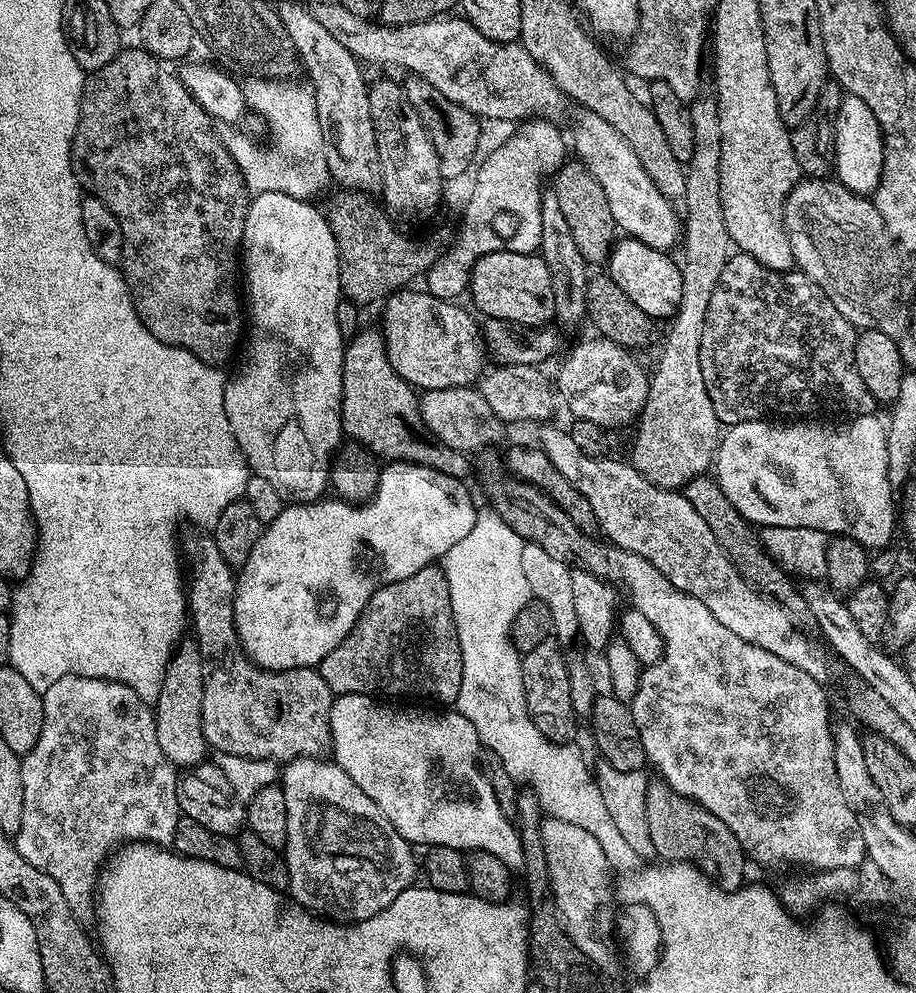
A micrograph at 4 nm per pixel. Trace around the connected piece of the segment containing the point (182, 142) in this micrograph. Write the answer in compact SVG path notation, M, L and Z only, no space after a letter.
M125 47L110 62L106 62L106 66L102 66L97 72L91 73L84 81L84 93L80 99L80 121L76 127L76 133L72 135L72 169L76 175L76 179L80 182L80 187L85 193L98 197L102 202L106 202L106 206L110 206L110 214L114 214L114 218L118 218L118 226L122 226L122 234L124 235L124 245L122 246L122 278L128 284L128 293L132 295L132 301L136 307L136 312L140 315L140 321L147 326L150 334L154 334L154 338L158 338L163 344L170 344L178 348L184 348L187 352L193 352L203 364L213 366L224 366L224 363L237 352L242 344L242 329L245 327L246 320L242 315L242 280L238 275L238 257L242 252L244 242L244 227L246 226L246 214L248 213L248 201L250 199L249 188L244 181L243 174L240 173L238 165L235 164L234 158L228 153L227 146L223 139L216 137L214 121L209 116L208 111L203 108L188 92L188 87L180 81L179 75L175 71L171 72L171 67L165 66L155 56L151 56L145 52L143 47L136 48Z

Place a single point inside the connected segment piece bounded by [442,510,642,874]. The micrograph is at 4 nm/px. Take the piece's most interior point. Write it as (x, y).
(484, 571)

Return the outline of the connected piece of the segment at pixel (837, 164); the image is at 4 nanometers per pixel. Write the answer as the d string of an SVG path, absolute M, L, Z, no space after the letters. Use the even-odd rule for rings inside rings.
M841 95L834 125L834 176L844 187L857 194L875 193L884 169L884 131L874 118L874 110L857 96Z

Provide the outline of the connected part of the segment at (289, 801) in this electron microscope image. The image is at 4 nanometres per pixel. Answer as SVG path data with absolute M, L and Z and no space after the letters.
M299 756L283 765L278 783L286 794L286 842L282 855L290 870L290 882L287 891L295 903L309 912L332 922L343 922L349 926L374 918L402 890L413 887L415 876L418 876L418 856L415 856L413 845L394 830L394 826L378 810L378 806L342 770L340 765L328 758Z

